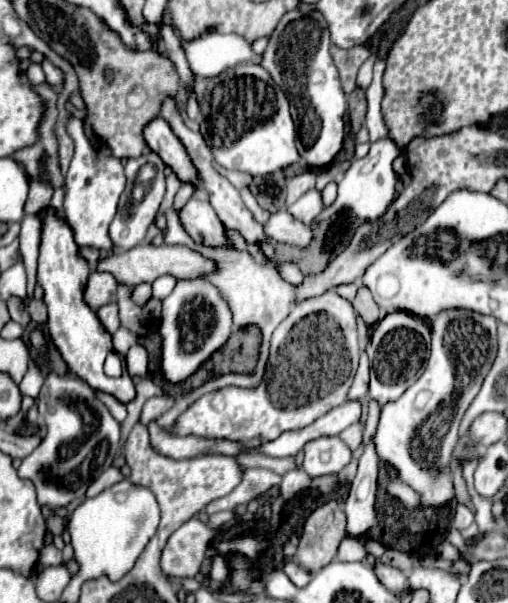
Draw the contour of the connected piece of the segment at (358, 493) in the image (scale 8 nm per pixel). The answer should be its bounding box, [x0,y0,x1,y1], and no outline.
[346,401,380,537]

